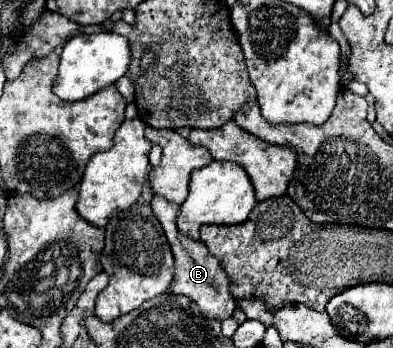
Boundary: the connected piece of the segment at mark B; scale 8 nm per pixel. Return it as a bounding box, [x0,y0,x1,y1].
[150,196,236,320]

